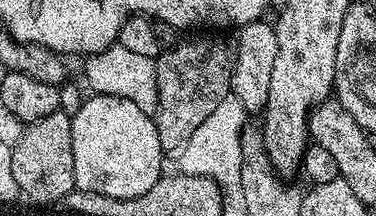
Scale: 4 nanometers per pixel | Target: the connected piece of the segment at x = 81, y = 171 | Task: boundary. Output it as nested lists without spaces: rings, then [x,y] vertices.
[[[93,94],[82,101],[71,124],[71,156],[75,156],[74,187],[108,198],[141,198],[163,176],[156,121],[150,111],[119,96]]]

